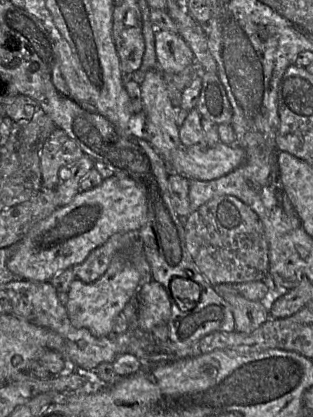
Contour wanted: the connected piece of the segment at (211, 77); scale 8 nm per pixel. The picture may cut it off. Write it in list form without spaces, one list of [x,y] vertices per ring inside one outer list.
[[[197,70],[202,79],[202,86],[197,102],[197,110],[203,118],[214,124],[231,124],[232,107],[226,90],[217,73]]]

